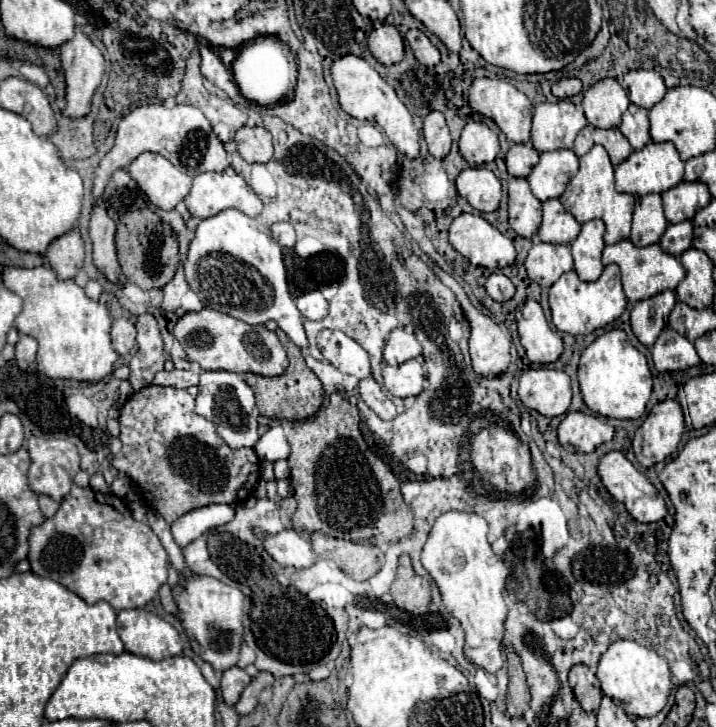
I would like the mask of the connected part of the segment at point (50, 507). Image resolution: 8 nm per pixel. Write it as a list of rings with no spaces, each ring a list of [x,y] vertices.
[[[42,494],[40,496],[40,510],[42,510],[42,514],[48,518],[48,516],[54,516],[56,514],[56,510],[58,510],[58,502],[56,500],[52,500],[50,496],[46,496],[46,494]]]

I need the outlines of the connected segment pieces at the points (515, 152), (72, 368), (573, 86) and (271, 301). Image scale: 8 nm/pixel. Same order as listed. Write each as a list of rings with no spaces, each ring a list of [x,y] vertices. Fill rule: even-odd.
[[[526,142],[526,144],[512,144],[506,154],[506,166],[510,176],[528,176],[532,168],[538,164],[538,150]]]
[[[46,260],[38,268],[6,266],[2,270],[2,280],[8,290],[24,300],[24,310],[16,318],[16,326],[18,332],[36,338],[36,362],[40,372],[48,378],[72,378],[80,382],[98,382],[114,372],[120,354],[112,348],[110,330],[114,318],[108,304],[90,300],[84,288],[74,280],[58,280]],[[98,336],[104,336],[104,340],[96,340]]]
[[[562,78],[552,86],[552,94],[556,98],[570,98],[582,90],[582,82],[578,78]]]
[[[228,208],[216,216],[204,218],[190,242],[184,272],[188,286],[200,296],[206,308],[230,314],[246,324],[276,320],[298,348],[308,346],[302,314],[288,292],[282,248],[272,238],[270,230],[258,228],[256,220],[244,212]]]

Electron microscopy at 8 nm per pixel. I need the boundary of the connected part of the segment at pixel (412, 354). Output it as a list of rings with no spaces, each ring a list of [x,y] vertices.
[[[394,328],[386,340],[384,348],[384,360],[386,364],[402,364],[406,360],[412,360],[422,354],[422,346],[416,340],[414,332],[408,332],[404,328]]]

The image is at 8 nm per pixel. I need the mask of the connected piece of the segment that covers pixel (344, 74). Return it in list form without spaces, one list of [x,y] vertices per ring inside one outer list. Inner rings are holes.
[[[342,56],[332,64],[332,80],[338,92],[338,102],[342,110],[358,120],[370,120],[384,128],[388,140],[396,146],[396,150],[404,152],[408,158],[420,156],[420,140],[418,130],[412,122],[412,114],[408,108],[398,100],[394,88],[364,60],[358,56]]]

